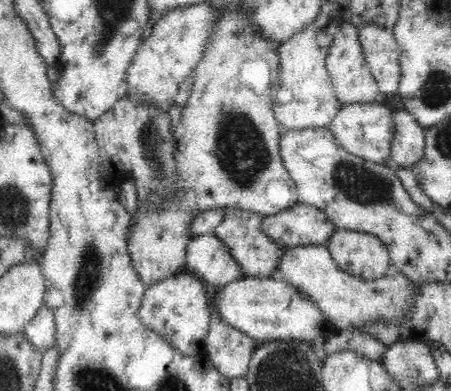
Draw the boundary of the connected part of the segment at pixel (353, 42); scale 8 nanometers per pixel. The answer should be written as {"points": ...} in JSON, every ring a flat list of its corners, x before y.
{"points":[[346,21,340,24,339,30,334,34,332,45,326,58,328,74,341,104,370,103,379,101,382,93,378,83,372,76,370,66,367,64,364,50,359,40,358,26]]}

